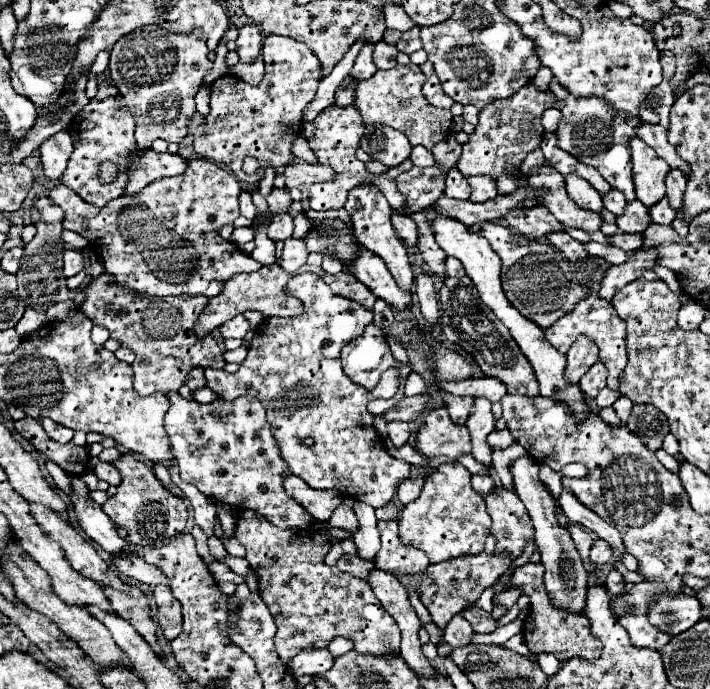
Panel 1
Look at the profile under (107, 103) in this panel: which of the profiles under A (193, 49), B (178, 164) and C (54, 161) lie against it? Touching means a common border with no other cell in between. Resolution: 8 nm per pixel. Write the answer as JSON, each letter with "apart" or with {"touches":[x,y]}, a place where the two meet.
{"A":{"touches":[128,109]},"B":{"touches":[127,171]},"C":{"touches":[70,154]}}

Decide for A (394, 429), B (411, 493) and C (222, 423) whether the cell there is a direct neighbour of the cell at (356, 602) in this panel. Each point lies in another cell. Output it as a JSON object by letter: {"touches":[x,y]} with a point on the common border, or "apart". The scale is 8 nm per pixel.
{"A":"apart","B":"apart","C":{"touches":[284,528]}}

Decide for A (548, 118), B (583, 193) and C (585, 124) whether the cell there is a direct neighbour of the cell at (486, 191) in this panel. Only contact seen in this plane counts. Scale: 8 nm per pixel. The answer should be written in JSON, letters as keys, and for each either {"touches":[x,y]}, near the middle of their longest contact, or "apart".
{"A":"apart","B":"apart","C":"apart"}

